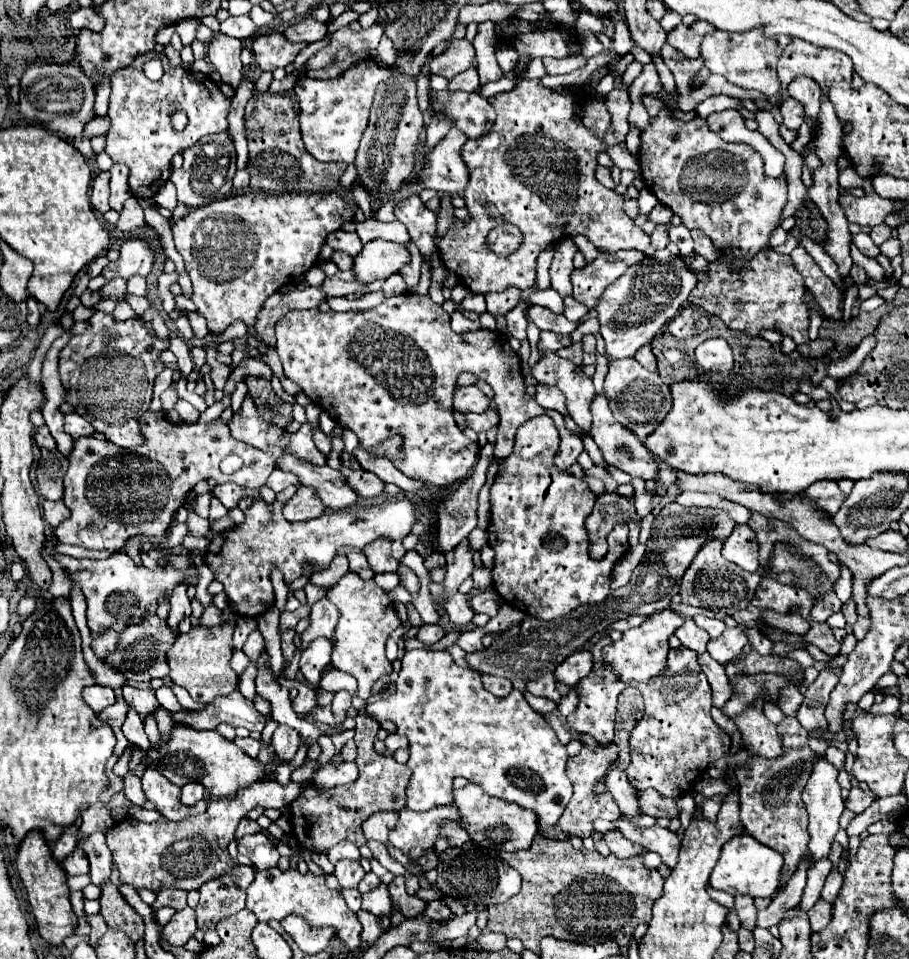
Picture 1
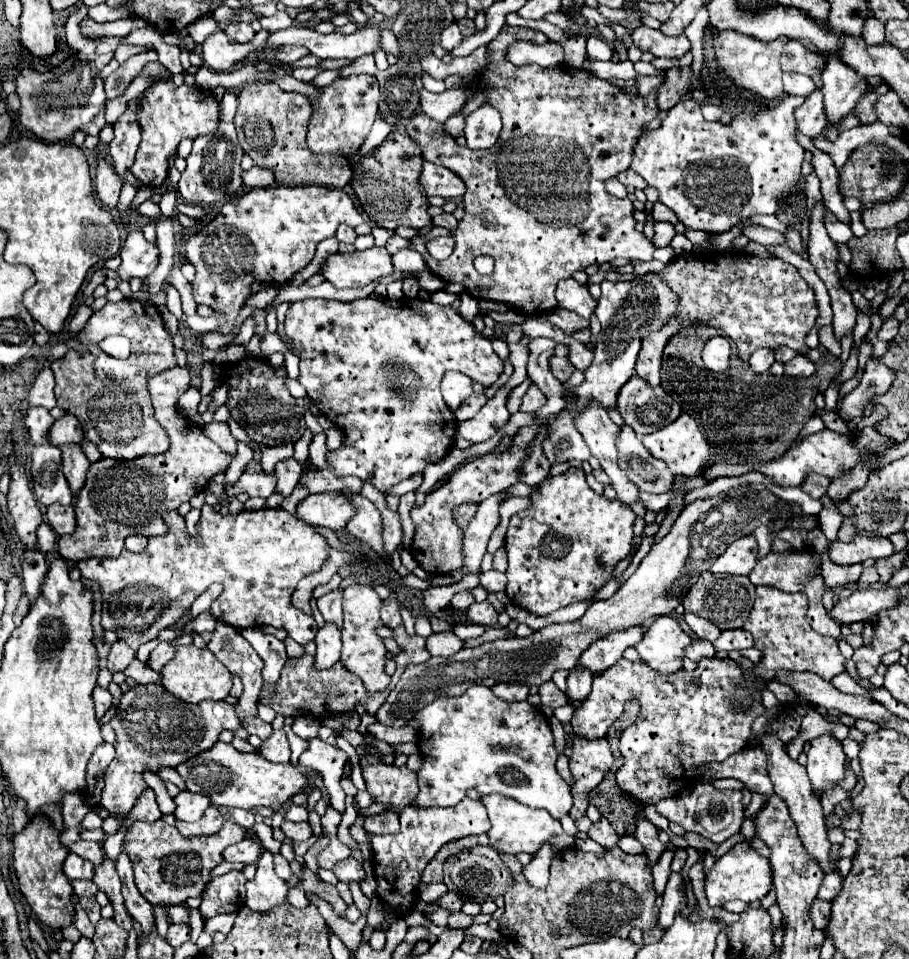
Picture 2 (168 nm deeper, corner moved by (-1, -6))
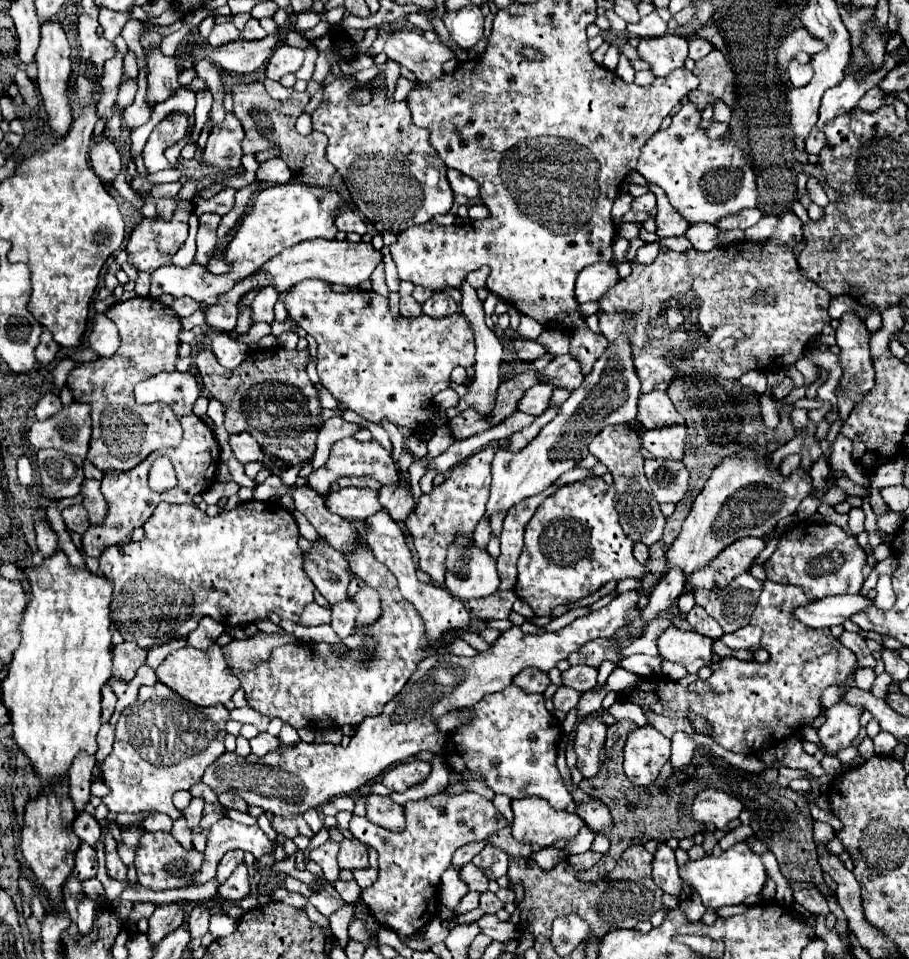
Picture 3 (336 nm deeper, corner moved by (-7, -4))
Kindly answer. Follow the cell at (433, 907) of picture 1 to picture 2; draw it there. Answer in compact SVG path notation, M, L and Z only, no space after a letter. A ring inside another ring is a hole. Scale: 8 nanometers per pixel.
M452 912L448 916L448 928L468 928L472 926L472 916L466 916L464 912Z

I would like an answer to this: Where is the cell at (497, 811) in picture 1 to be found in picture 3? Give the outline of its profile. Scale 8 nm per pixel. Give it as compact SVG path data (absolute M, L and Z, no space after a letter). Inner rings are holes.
M544 798L512 800L514 822L512 834L518 842L532 846L554 846L560 840L572 840L578 836L584 820L578 814L566 810L554 810Z

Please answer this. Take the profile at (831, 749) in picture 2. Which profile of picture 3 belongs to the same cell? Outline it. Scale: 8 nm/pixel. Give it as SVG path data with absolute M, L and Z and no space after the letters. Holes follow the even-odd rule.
M836 702L828 708L826 722L820 726L818 736L826 746L826 754L834 756L838 750L848 748L860 730L860 716L864 708L852 706L848 702Z

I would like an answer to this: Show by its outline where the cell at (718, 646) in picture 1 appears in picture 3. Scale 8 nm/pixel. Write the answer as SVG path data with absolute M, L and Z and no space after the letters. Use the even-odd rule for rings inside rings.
M744 626L744 628L740 628L740 630L732 632L732 634L724 634L720 640L730 648L740 650L740 648L758 646L760 638L762 638L762 630L758 626Z

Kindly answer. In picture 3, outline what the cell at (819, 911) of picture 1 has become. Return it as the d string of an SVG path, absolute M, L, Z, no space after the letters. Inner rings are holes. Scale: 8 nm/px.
M806 888L806 890L796 890L794 892L794 900L798 904L802 904L808 912L812 914L828 914L828 904L824 894L818 888Z

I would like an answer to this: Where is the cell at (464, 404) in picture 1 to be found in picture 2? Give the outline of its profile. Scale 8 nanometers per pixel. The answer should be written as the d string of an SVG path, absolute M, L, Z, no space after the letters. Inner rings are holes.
M446 372L442 378L442 396L452 412L456 412L472 392L472 380L460 372Z

